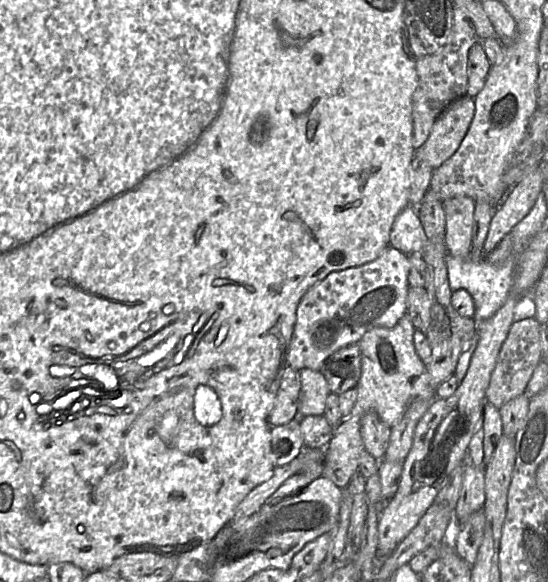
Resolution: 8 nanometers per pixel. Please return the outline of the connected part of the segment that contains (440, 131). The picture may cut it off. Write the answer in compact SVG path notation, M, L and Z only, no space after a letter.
M465 95L450 103L434 122L425 143L416 150L431 168L449 159L465 138L475 113L475 100Z

